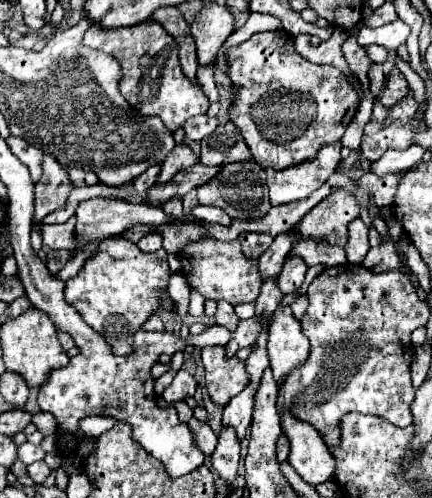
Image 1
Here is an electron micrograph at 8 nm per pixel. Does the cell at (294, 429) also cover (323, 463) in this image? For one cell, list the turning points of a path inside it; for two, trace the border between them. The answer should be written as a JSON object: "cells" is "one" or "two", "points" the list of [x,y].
{"cells":"one","points":[[311,440]]}

